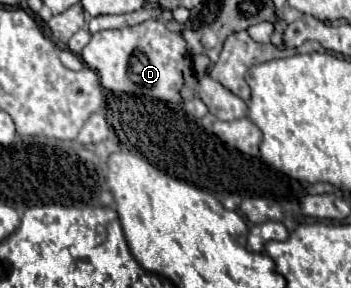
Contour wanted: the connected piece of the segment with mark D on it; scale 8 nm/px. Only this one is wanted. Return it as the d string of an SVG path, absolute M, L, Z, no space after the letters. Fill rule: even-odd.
M161 21L99 31L83 49L81 59L99 75L101 85L113 93L147 95L167 103L187 103L197 97L197 79L185 39L169 31Z

